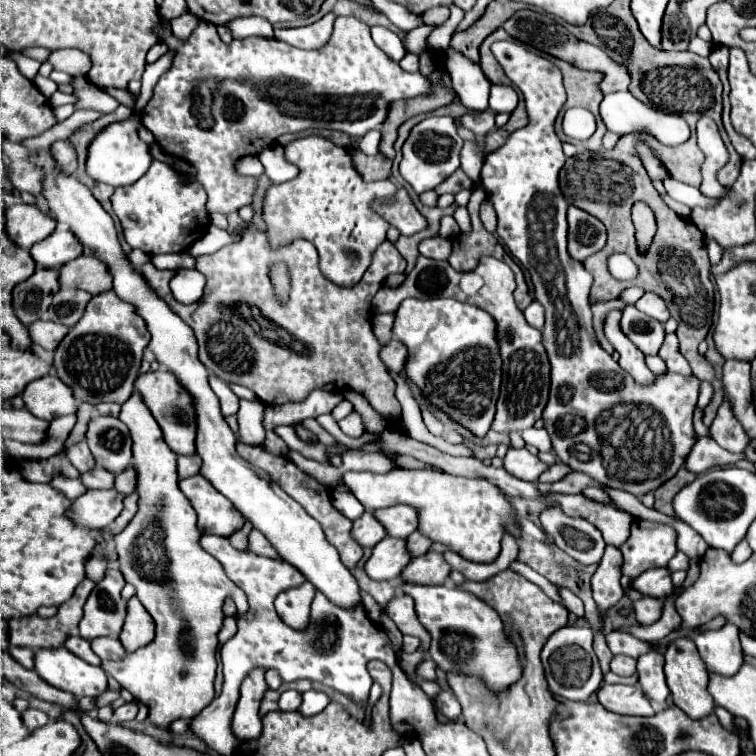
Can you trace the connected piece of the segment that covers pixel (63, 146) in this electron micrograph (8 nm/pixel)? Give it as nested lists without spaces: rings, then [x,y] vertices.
[[[67,139],[55,141],[51,145],[51,151],[53,151],[53,159],[61,163],[61,171],[73,173],[77,169],[77,153],[75,153],[75,147]]]

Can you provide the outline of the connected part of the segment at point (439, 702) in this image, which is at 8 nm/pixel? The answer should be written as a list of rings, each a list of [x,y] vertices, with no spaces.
[[[439,693],[435,699],[435,707],[449,719],[455,721],[461,717],[461,705],[453,693]]]

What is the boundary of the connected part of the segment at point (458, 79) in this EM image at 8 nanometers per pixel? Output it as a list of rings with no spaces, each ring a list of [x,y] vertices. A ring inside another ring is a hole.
[[[453,49],[443,51],[441,59],[445,61],[453,89],[457,91],[463,105],[469,109],[487,109],[491,83],[483,75],[481,67],[477,63],[469,63],[469,59],[463,59],[463,55],[457,55]]]

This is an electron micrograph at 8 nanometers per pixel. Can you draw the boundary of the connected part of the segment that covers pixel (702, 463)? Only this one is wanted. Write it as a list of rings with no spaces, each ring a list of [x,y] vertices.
[[[701,437],[695,447],[691,449],[689,457],[687,457],[687,463],[685,467],[693,473],[703,473],[711,467],[717,467],[717,465],[729,465],[729,463],[737,463],[745,459],[743,453],[731,453],[723,447],[719,447],[713,439],[707,439],[707,437]]]

